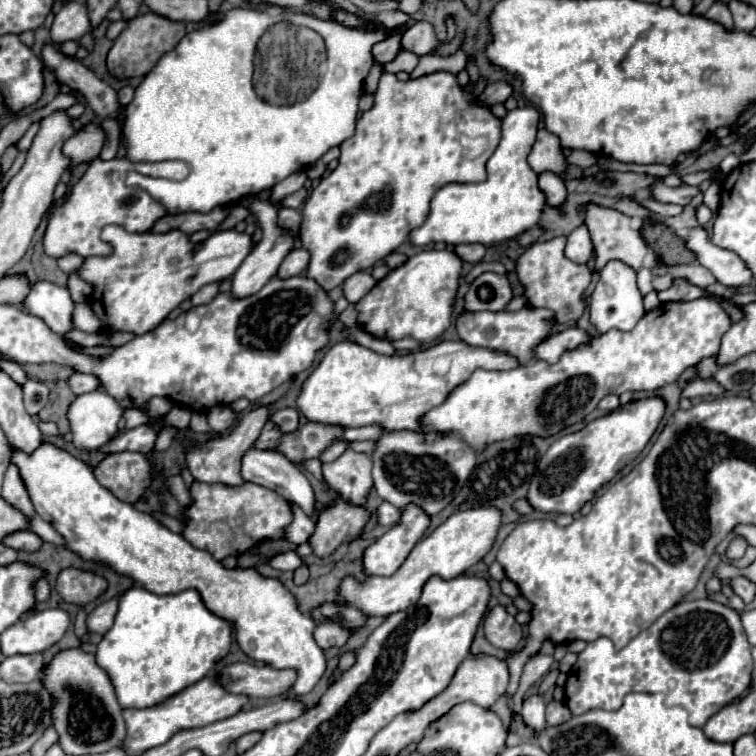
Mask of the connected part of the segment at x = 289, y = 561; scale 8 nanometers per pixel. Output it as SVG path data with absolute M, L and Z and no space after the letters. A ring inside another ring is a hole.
M289 551L289 553L283 553L283 555L273 557L269 563L271 563L271 567L281 569L281 571L295 571L303 561L301 561L301 557L297 553Z

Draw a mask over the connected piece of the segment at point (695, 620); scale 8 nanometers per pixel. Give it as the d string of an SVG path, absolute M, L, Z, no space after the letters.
M709 599L681 601L619 651L607 637L587 643L587 647L579 653L577 663L569 671L565 683L565 703L573 715L579 715L585 713L587 709L615 711L623 705L625 695L633 691L665 693L667 695L665 703L669 707L675 705L683 707L689 713L689 723L695 727L703 727L709 717L713 717L719 709L723 709L727 703L741 697L745 689L749 689L751 669L753 669L751 645L747 641L747 635L743 635L743 625L735 609Z

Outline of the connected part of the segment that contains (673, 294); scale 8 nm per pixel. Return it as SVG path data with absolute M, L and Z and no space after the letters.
M675 281L675 285L663 293L659 293L659 299L663 303L669 303L669 301L693 301L693 299L699 299L703 297L703 289L701 287L695 287L695 285L687 285L687 281Z

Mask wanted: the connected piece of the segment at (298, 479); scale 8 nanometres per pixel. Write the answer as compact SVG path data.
M253 447L243 455L241 475L245 481L253 481L277 491L287 501L301 507L307 515L313 515L315 493L311 489L311 483L305 477L303 469L289 463L283 455Z

